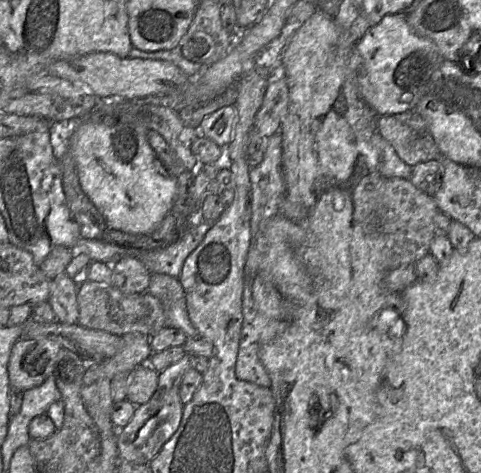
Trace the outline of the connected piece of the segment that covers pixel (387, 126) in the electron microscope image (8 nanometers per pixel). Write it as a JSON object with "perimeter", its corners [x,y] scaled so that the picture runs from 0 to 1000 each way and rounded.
{"perimeter":[[[817,245],[784,247],[782,279],[813,304],[827,332],[852,353],[902,336],[867,307],[865,279]]]}

